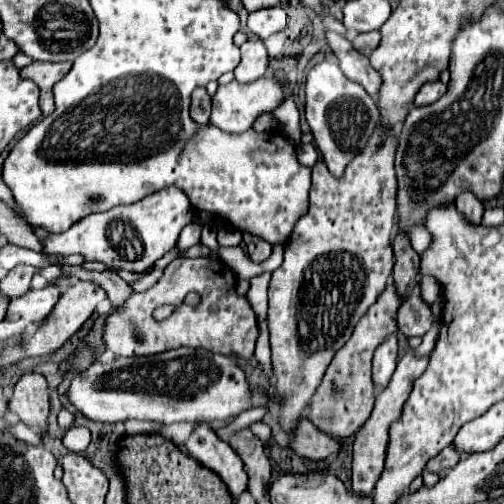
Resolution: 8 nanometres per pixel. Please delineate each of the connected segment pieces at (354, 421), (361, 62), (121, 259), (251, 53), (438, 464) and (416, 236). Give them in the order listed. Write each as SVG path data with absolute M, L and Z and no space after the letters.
M388 283L378 301L366 311L366 315L358 321L348 343L336 351L322 383L316 389L316 395L310 403L310 413L306 415L322 433L330 437L350 437L354 435L370 417L374 407L374 383L372 383L372 355L376 347L388 337L396 333L396 313L402 305L402 297L396 293L396 285Z
M326 31L326 43L338 57L340 69L348 79L354 79L356 83L360 83L370 95L374 95L380 89L380 83L382 83L380 75L370 67L368 57L360 55L346 37L334 31Z
M164 187L134 205L118 205L106 213L88 215L88 219L80 219L62 235L50 235L48 239L42 239L42 243L46 253L80 253L86 261L100 261L112 267L142 273L176 245L182 227L192 221L192 213L194 209L184 191L178 187Z
M250 39L240 49L242 49L242 61L234 69L236 81L250 83L250 81L264 77L264 73L268 69L268 53L266 53L264 43L260 39L256 39L256 41Z
M448 445L440 455L436 455L434 459L430 459L426 467L428 467L432 473L440 475L440 473L444 473L446 469L454 467L454 463L458 463L458 459L462 459L462 453L456 451L454 445Z
M412 225L412 229L410 229L410 241L412 241L412 247L418 253L422 253L430 245L430 233L424 229L424 225Z

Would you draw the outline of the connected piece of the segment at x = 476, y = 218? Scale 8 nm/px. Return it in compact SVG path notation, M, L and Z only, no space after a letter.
M470 191L460 193L456 197L456 207L458 207L458 211L462 211L466 215L466 219L472 219L472 223L480 223L484 207L482 207L482 201L474 193L470 193Z

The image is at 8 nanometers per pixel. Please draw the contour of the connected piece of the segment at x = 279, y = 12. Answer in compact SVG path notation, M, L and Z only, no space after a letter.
M282 7L254 11L248 17L248 29L260 39L268 39L272 33L278 33L284 27L286 27L286 11Z

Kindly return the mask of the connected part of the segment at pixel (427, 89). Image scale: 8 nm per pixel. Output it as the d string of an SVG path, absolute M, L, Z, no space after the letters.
M438 79L438 81L428 81L420 87L416 99L414 99L414 105L416 107L422 107L422 105L430 105L434 101L438 101L442 95L446 93L446 85Z

